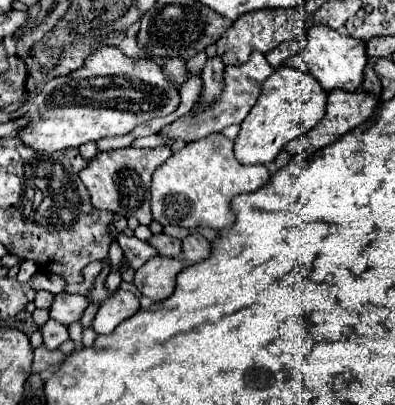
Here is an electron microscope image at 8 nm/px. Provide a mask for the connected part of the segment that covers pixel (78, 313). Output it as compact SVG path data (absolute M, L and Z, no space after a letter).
M58 293L54 297L50 317L56 319L62 325L70 325L74 321L80 321L84 309L88 307L88 299L84 295L68 295L68 293Z

